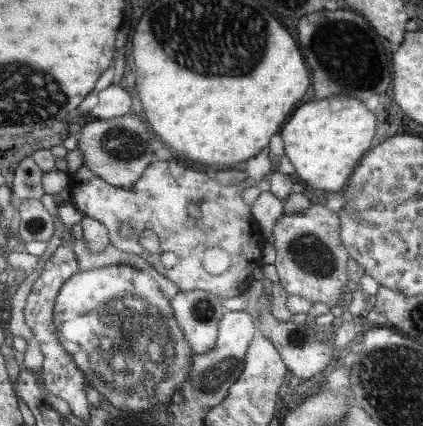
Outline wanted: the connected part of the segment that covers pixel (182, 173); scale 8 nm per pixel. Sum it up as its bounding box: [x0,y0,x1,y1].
[68,160,263,300]

